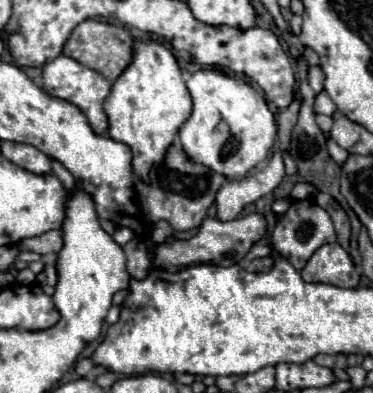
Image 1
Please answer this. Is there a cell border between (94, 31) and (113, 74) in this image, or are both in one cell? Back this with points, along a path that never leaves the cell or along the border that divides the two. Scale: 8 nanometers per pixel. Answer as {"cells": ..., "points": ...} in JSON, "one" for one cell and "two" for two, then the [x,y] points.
{"cells":"one","points":[[112,65]]}

